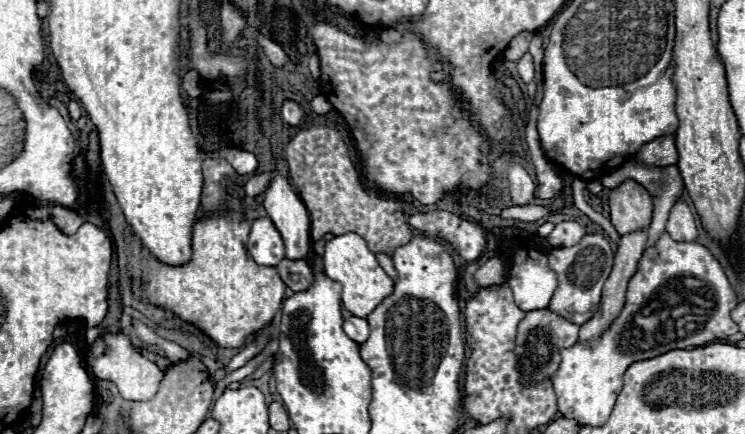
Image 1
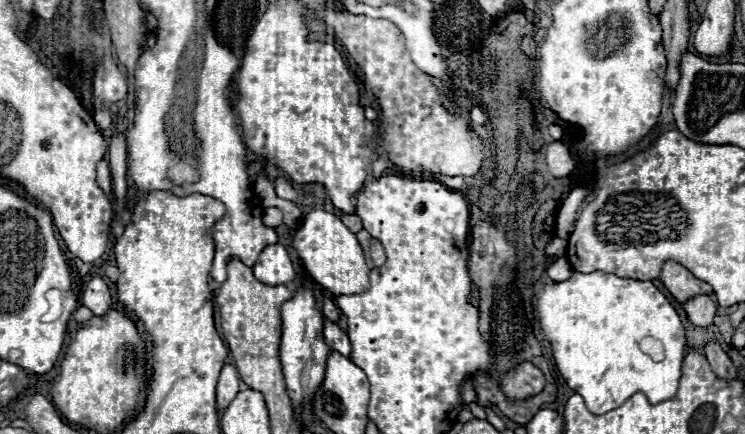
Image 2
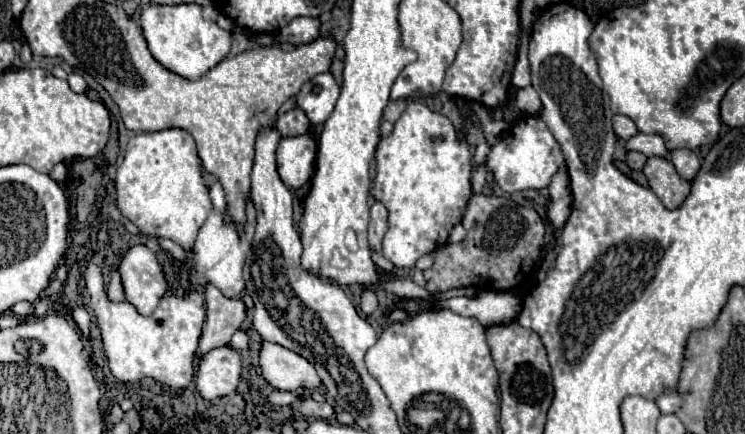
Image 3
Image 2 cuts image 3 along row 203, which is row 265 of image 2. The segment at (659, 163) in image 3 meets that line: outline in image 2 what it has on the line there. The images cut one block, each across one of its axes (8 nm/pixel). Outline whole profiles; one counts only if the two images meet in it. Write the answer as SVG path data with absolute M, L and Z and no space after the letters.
M674 260L664 262L664 266L660 270L660 280L678 302L686 302L688 298L692 298L692 294L712 292L712 288L706 282L694 278L694 274L690 270L686 270L682 264L678 264Z

